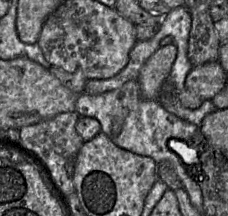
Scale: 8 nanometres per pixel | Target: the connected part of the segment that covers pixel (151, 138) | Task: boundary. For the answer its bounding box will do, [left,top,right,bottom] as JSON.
[75,80,200,178]

